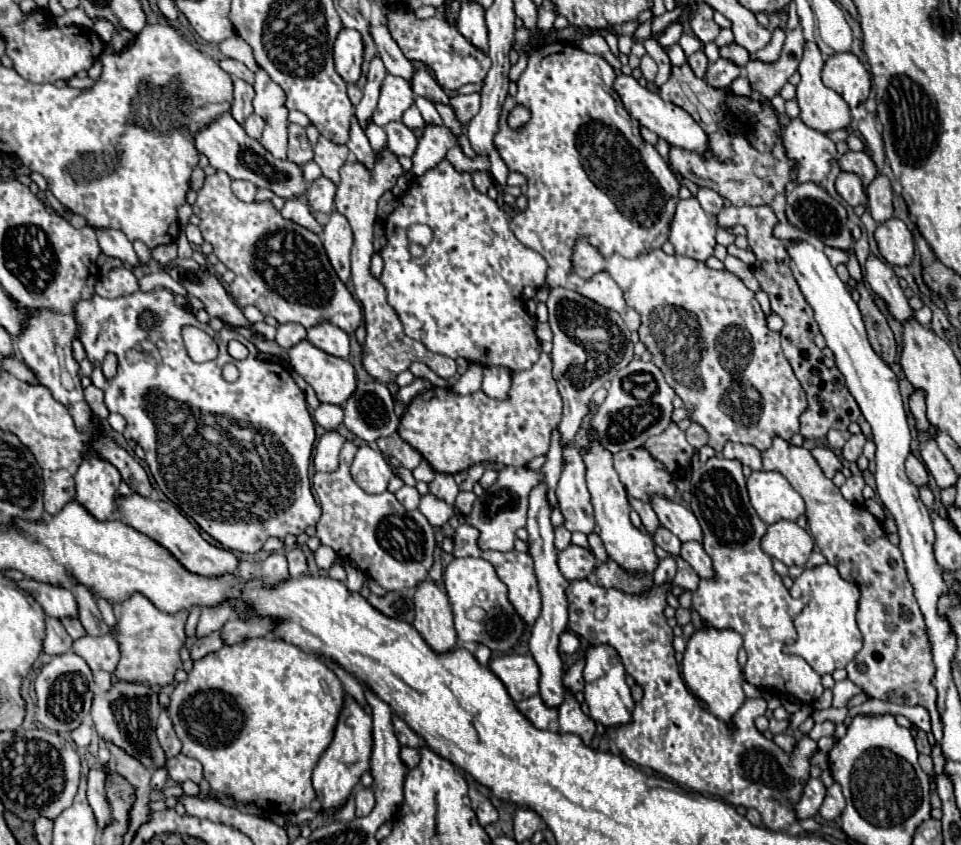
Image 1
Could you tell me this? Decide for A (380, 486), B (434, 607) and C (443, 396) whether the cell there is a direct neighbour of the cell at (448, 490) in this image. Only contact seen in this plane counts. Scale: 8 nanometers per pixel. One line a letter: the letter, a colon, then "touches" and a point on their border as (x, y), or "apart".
A: apart
B: apart
C: touches (444, 472)

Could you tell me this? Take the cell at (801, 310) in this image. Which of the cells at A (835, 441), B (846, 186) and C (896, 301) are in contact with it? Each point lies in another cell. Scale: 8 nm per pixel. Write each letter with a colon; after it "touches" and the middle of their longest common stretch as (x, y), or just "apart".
A: touches (836, 429)
B: apart
C: apart

